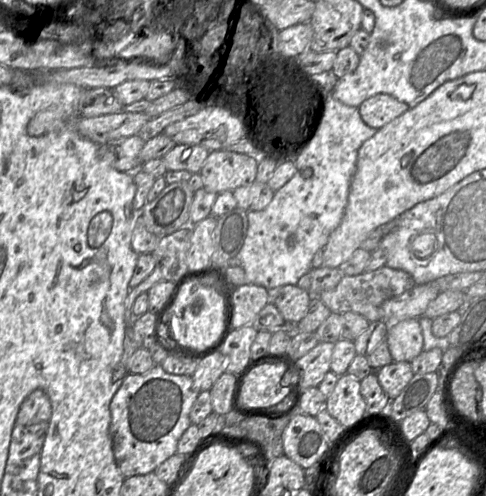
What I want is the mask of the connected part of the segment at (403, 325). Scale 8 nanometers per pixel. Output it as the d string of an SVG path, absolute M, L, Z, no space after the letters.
M418 319L390 323L385 340L395 362L411 362L423 349L423 335Z

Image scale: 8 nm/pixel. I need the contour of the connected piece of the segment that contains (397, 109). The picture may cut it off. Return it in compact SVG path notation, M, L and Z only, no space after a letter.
M377 94L358 107L362 120L371 128L380 129L402 115L410 107L389 94Z

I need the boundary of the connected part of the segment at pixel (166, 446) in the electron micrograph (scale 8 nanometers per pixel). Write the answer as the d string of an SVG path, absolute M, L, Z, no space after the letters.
M161 365L145 374L125 376L110 403L112 449L125 478L151 473L177 453L178 441L191 425L190 411L200 392L192 376L167 373Z

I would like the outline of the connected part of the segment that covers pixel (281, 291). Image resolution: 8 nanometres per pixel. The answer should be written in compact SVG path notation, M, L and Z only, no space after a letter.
M284 285L272 291L272 302L281 315L292 323L299 323L306 315L311 296L305 289L296 285Z

